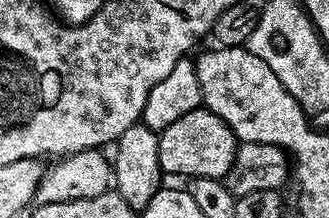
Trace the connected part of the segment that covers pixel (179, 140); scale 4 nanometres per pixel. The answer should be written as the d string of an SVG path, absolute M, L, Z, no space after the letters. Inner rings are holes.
M204 107L195 111L187 111L171 127L159 133L159 167L162 174L173 177L206 177L222 180L227 171L231 171L231 163L235 163L235 151L239 142L231 127L219 115Z

